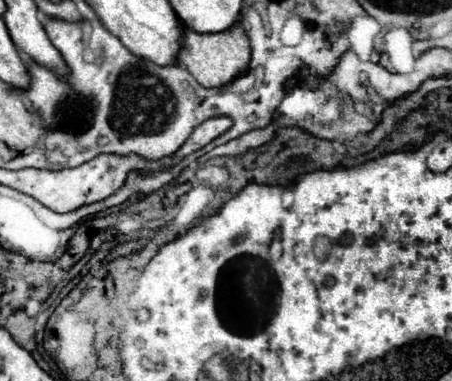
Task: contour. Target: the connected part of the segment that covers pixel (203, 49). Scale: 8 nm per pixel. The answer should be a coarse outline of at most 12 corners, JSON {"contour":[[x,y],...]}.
{"contour":[[182,21],[178,63],[204,87],[246,71],[250,43],[236,21],[196,33]]}

